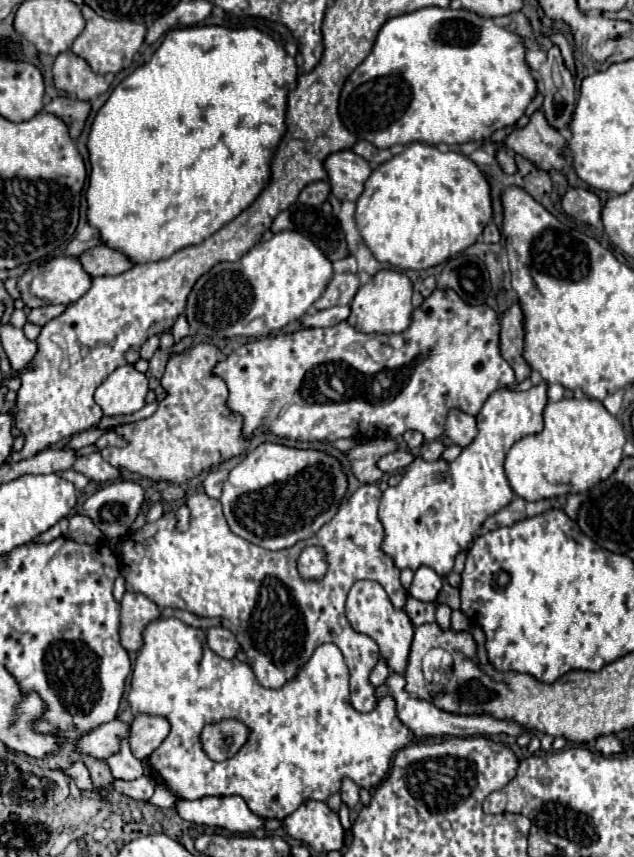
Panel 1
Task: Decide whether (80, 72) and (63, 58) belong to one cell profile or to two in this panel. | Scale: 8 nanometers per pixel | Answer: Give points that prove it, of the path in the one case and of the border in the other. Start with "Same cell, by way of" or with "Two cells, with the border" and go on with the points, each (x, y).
Same cell, by way of (74, 61)

